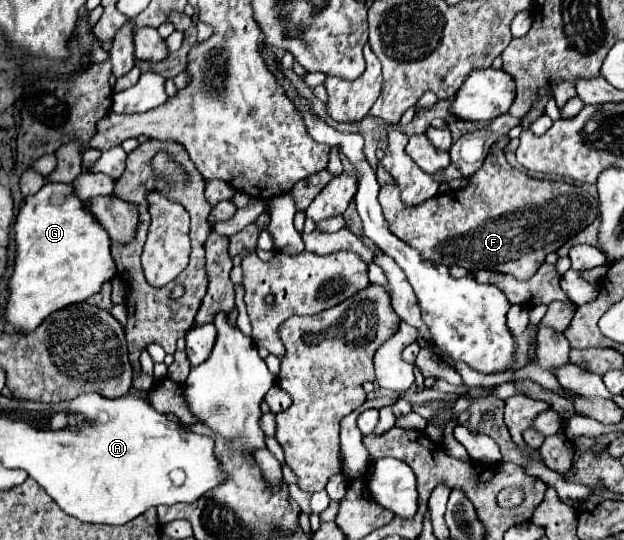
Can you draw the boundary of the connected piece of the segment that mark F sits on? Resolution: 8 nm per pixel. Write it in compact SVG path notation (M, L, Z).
M493 150L487 154L481 170L473 174L473 180L467 188L449 192L449 194L437 194L429 198L427 202L419 206L405 206L399 200L399 188L395 184L381 186L379 202L385 214L385 220L389 224L389 230L409 246L413 246L421 258L431 260L435 264L445 266L463 266L469 272L475 272L479 268L511 274L517 280L527 280L543 262L549 252L555 252L563 242L567 242L571 236L575 236L579 230L589 226L595 220L597 204L595 198L581 186L573 182L553 182L553 180L537 180L527 176L521 170L515 170L501 150Z

